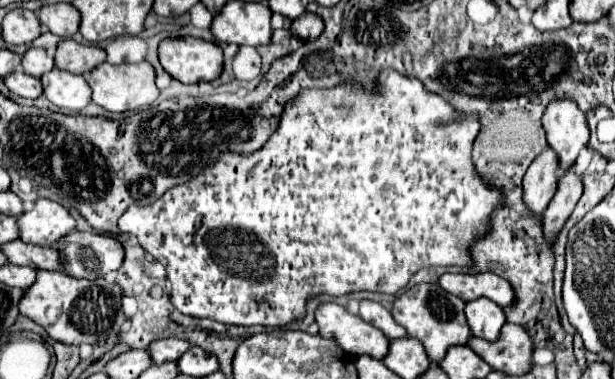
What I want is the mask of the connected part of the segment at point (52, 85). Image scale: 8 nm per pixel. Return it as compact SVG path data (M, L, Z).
M53 68L41 78L43 94L59 108L81 112L91 102L91 88L83 76Z

